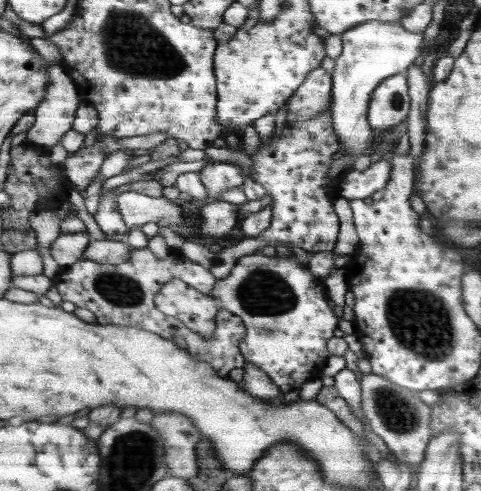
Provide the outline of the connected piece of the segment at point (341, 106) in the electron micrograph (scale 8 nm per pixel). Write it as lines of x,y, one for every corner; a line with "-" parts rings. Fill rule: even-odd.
367,21
340,35
342,52
335,58
333,71
333,109
335,133
339,135
339,144
351,158
363,155
364,149
371,148
373,143
372,129
369,124
369,108
375,88
383,80
406,71
415,63
419,55
427,55
438,49
437,39
425,43
424,33
411,33
397,23

